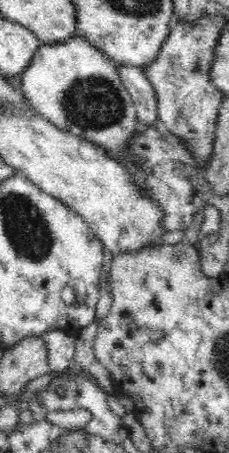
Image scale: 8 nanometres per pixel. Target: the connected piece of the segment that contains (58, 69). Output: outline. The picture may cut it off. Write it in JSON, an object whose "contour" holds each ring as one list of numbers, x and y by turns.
{"contour":[[73,36,55,43,41,42,34,53,33,60,26,66,25,71,21,72,20,84,19,90,31,108,54,126,93,142,114,156,122,156,122,158,128,156,127,142,133,132,139,129,140,124,137,120,136,105,120,80,116,62,84,37]]}

